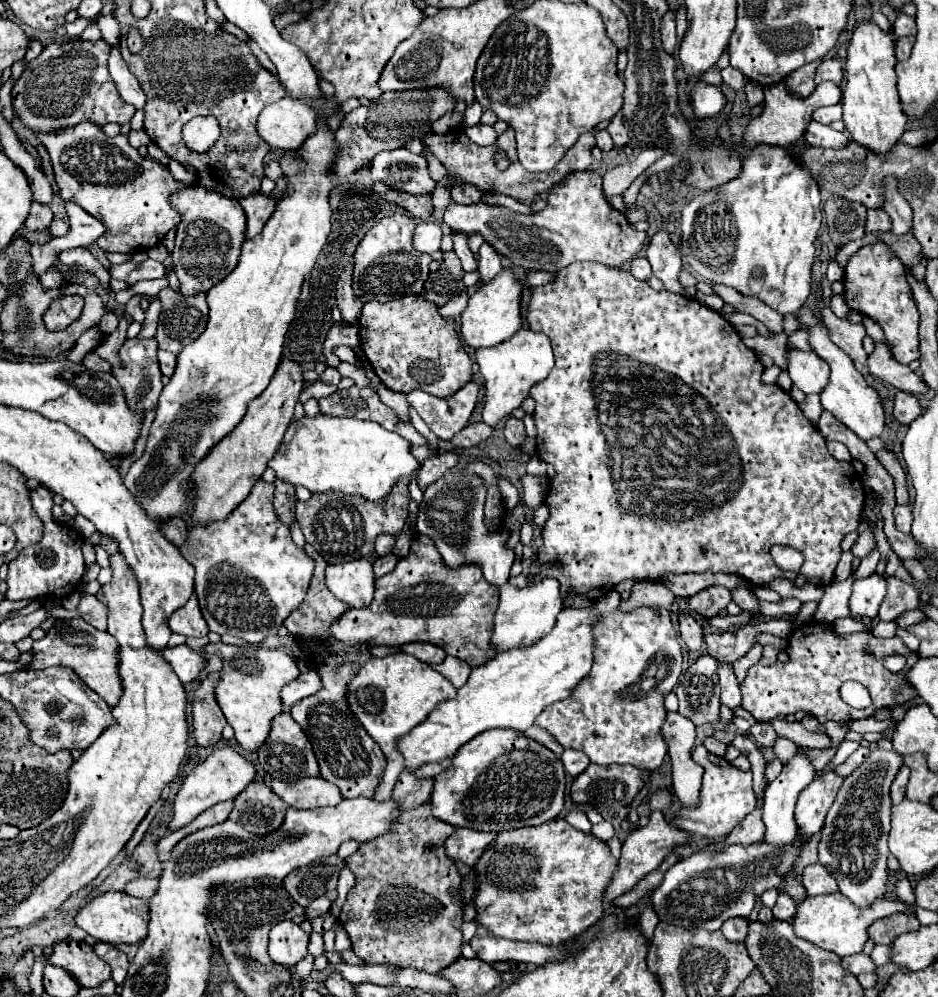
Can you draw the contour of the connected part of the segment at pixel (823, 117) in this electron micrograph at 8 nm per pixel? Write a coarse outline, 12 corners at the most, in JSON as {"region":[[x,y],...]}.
{"region":[[842,106],[818,108],[812,120],[830,124],[842,120]]}

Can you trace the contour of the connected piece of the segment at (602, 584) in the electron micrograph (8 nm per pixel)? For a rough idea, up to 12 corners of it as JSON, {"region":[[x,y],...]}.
{"region":[[578,262],[540,576],[832,582],[862,476],[720,312]]}

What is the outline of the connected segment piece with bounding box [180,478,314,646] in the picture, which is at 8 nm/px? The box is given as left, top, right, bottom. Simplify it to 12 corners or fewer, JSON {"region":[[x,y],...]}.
{"region":[[260,478],[180,546],[208,628],[254,646],[300,608],[314,560]]}

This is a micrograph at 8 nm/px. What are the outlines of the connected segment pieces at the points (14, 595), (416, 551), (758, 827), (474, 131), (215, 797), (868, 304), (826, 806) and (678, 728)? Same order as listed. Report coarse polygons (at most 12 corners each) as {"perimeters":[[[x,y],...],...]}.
{"perimeters":[[[30,492],[44,524],[8,564],[8,600],[74,590],[84,540],[54,522],[52,492]],[[430,538],[376,580],[346,644],[430,642],[476,668],[496,656],[498,590],[450,572]],[[758,804],[740,824],[726,836],[726,844],[752,844],[766,834],[762,822],[762,806]],[[476,124],[464,130],[478,146],[496,146],[492,126]],[[224,746],[200,762],[174,800],[170,830],[234,800],[256,766]],[[884,244],[844,268],[844,298],[882,326],[894,360],[918,360],[920,312]],[[828,770],[800,792],[798,830],[822,830],[844,776]],[[668,712],[662,734],[682,808],[700,802],[704,768],[692,760],[696,728]]]}

